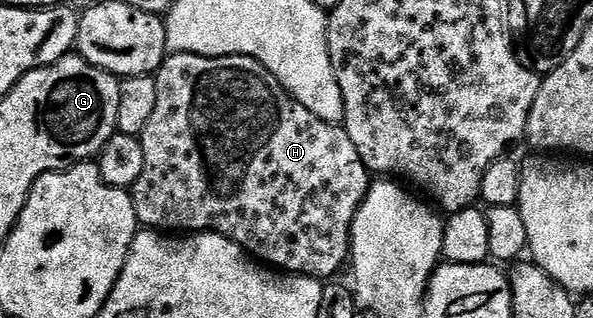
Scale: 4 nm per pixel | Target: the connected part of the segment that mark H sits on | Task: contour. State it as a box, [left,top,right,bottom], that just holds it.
[132,53,372,277]

